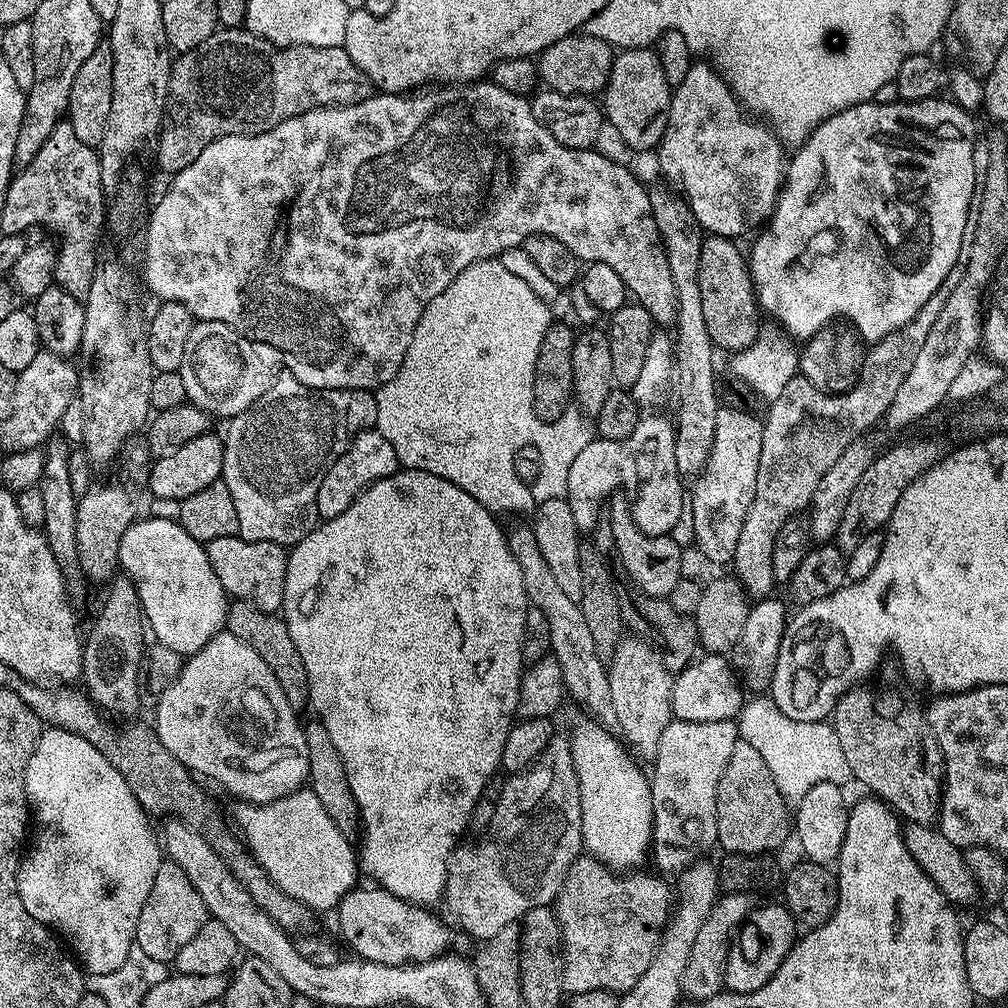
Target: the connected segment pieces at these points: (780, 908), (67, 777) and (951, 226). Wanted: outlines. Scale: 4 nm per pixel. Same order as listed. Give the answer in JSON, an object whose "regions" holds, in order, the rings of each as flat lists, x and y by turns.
{"regions":[[[783,903,764,904,753,907,752,912,745,918,735,937,732,948,728,952,728,965,724,967,724,988,730,992,753,992,768,984,768,980,782,966,782,962,790,954,790,950,798,939,798,921]],[[45,727,37,738,24,771,24,793,28,796,28,807,31,819,34,821,34,831,31,833,30,843,16,869,16,885,18,886,18,894,22,898,22,906,26,906,29,914,37,916,42,923,48,925,49,929,59,933,65,941,68,939,72,943,73,949,71,948,71,951,78,957,79,963,84,965,87,973,106,975,118,970,126,962,127,955,132,946,135,945,138,914,142,914,146,894,150,894,150,886,154,886,154,874,158,874,158,866,162,862,162,844,157,833,156,836,152,833,153,821,144,811,144,807,134,798,126,778,122,778,120,771,93,744,86,742,86,738,82,738,78,734,70,734,61,728]],[[933,98,930,100,914,100,894,104,856,104,853,108,834,114,808,135,808,139,795,149,796,157,786,164,786,175,782,181,780,197,776,199,776,211,767,221,768,232,759,233,760,241,750,252,750,271,752,283,756,285,761,309,765,313,773,312,784,323,788,332,793,332,800,342,809,340,820,328,831,325,835,316,845,316,856,327,856,332,867,342,875,342,886,338,894,330,898,330,930,299,930,294,946,282,946,274,954,270,962,260,962,249,966,244,964,231,970,228,970,213,974,208,974,197,978,192,978,175,974,168,973,145,978,135,972,129,972,116,951,99]]]}

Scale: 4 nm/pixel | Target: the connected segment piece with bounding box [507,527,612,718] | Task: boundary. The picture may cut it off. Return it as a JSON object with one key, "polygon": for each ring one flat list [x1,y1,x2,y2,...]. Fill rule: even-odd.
{"polygon":[[531,527,509,531,507,538,508,548,514,554,522,570,529,605,542,610,542,614,546,614,552,643,550,652,562,666,567,691,580,696,581,702,592,711,589,713,593,717,604,718,604,715,607,717,612,711,608,668,600,652,594,646,594,637,591,636,590,629,586,626,586,618,582,618,579,603,570,599,563,592,554,574,550,572,550,566,546,566,546,558,542,558,542,550,538,548,536,534]]}

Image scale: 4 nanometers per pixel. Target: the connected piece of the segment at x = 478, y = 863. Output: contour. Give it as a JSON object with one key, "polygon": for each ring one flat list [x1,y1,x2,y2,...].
{"polygon":[[553,739,552,743,548,745,548,749,541,754,540,759,536,763,531,764,530,767,524,769,522,772,515,773,509,780,503,785,501,800,497,804,494,818,491,819,486,827,486,831,483,833,485,836,484,841,480,844,480,848,463,848,463,846,457,846,452,849,452,854,448,857,448,879,444,881,443,899,446,901,446,904,448,900,448,908,460,919,461,926,470,935,477,936,480,942,487,942,490,938,494,938,494,934,498,934,498,930,502,930,502,926,510,926,517,923,530,910,551,905,560,892,560,887,570,870,570,866,582,854,584,847,578,774,576,773,574,758,572,757,572,749,567,739]]}

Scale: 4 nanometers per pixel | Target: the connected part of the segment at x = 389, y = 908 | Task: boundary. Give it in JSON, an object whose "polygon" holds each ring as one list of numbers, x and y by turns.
{"polygon":[[368,886,372,888,361,887,359,890,353,890,347,892,344,897,340,900,338,905,338,913,340,912,340,932,342,935,348,939,348,944,350,947,354,948,355,952,361,959,369,960,370,962,378,962,379,964,410,964,413,962,419,962,422,960,432,960,435,956,445,955,449,951,448,948,452,944,452,932,435,916,435,911,429,910,427,907,418,904,409,904,407,900,398,898,394,894,390,894,386,889,379,886]]}

